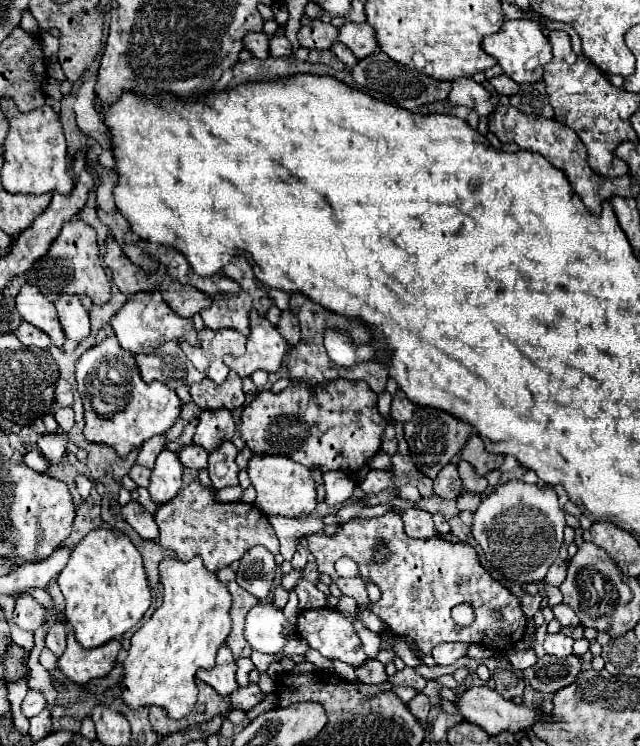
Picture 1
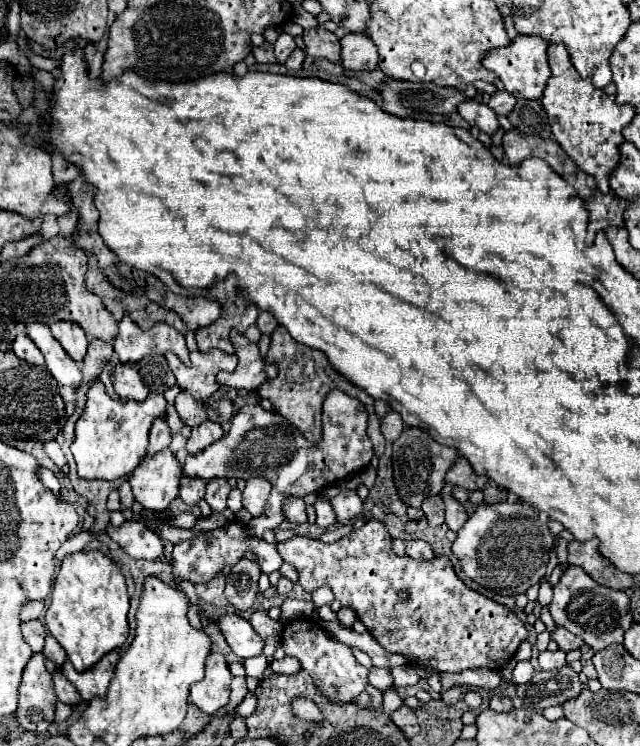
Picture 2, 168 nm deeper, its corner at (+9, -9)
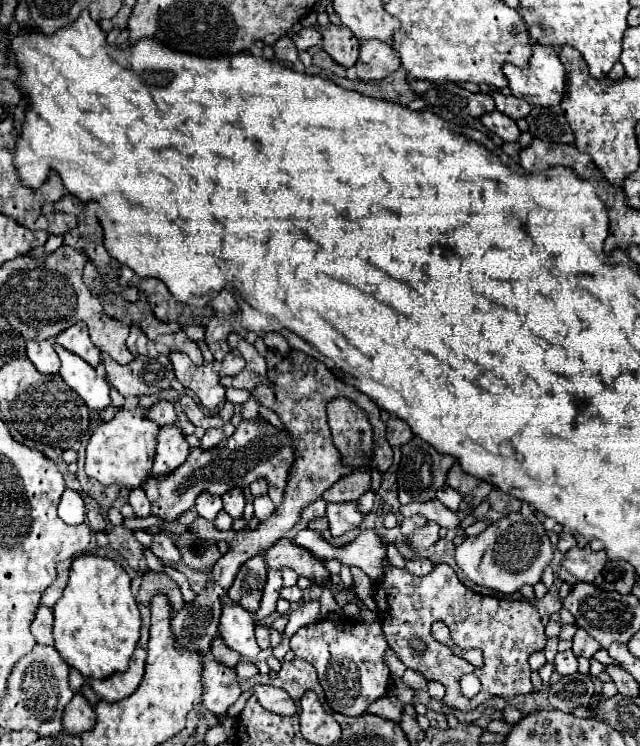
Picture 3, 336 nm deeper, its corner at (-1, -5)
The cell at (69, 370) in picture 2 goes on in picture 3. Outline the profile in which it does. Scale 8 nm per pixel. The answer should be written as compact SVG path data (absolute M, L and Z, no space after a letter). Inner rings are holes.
M54 343L54 349L62 361L60 367L60 375L66 381L68 387L72 387L90 409L104 409L110 405L110 387L106 383L106 379L102 375L98 375L98 371L88 365L82 357L78 357L76 353L60 347L58 343Z

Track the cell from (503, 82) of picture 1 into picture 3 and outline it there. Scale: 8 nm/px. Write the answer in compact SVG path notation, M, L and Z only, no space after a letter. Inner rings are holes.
M494 93L494 101L496 101L496 109L506 113L512 119L520 119L526 117L530 113L530 105L514 95L502 95L502 93Z

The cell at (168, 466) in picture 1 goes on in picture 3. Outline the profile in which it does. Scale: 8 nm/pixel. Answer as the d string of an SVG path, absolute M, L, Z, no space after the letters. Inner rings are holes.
M174 425L162 427L158 433L158 447L156 447L150 477L160 479L160 477L172 473L188 459L188 455L190 455L188 443L186 443L184 435L180 433L180 429L176 429Z

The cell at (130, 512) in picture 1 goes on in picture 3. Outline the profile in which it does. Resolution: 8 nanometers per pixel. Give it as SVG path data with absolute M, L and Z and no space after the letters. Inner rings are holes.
M156 533L152 539L152 553L164 561L164 563L178 563L180 561L180 553L178 547L172 543L170 537L166 537L164 533Z

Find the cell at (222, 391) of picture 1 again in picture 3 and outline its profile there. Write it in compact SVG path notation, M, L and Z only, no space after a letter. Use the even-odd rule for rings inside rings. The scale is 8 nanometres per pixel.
M184 395L180 399L180 405L182 405L182 411L186 413L186 417L196 425L196 427L202 427L202 429L210 429L210 427L220 427L224 425L224 419L220 415L204 415L204 411L200 409L200 405L190 397L190 395Z

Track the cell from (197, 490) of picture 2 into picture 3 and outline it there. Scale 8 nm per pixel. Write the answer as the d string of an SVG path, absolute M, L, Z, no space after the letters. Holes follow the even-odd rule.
M202 491L198 495L198 499L196 499L196 509L198 509L200 517L214 521L216 515L218 515L218 511L222 509L222 499L218 495L212 495L208 491Z

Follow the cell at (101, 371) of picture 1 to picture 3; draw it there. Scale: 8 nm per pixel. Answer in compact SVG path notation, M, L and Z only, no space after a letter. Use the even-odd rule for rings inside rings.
M116 409L114 419L102 421L94 431L86 447L86 473L94 477L102 485L120 483L124 487L142 485L146 481L144 473L148 473L148 465L152 465L152 453L156 451L156 437L160 425L146 417L148 409Z

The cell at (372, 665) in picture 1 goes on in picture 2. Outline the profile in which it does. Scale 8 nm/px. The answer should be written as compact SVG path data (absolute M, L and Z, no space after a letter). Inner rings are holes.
M366 685L366 689L356 699L356 705L366 709L382 709L382 693L376 687Z

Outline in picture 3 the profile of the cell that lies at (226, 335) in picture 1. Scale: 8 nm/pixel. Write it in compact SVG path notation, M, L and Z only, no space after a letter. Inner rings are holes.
M176 351L170 353L170 361L174 365L176 379L190 391L194 391L200 397L200 403L214 411L226 397L226 389L220 384L220 379L224 376L222 363L212 361L212 363L202 363L200 367L194 367L188 355Z

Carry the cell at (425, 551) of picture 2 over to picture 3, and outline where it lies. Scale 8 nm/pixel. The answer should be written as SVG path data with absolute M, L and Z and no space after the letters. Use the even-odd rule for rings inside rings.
M418 557L418 559L408 559L406 561L406 567L410 569L410 573L414 573L416 577L424 577L432 571L434 563L430 559L424 559L424 557Z

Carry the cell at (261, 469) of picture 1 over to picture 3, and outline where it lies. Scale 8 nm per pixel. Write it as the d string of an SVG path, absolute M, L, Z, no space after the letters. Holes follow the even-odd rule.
M256 495L254 497L254 515L260 521L266 521L274 512L274 504L268 495Z

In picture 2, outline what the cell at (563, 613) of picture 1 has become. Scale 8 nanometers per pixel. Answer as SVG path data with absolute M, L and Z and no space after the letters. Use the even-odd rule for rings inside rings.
M558 627L554 633L552 633L552 639L558 643L558 649L568 653L568 651L574 651L574 649L580 649L584 645L584 641L580 637L574 637L570 631Z

